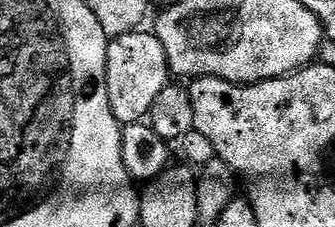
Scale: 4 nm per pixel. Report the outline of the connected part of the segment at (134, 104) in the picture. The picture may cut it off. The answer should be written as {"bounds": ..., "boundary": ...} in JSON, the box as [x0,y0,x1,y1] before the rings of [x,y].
{"bounds":[107,32,169,126],"boundary":[[[132,32],[110,39],[107,44],[107,91],[109,108],[123,126],[142,122],[153,108],[153,100],[169,83],[165,48],[154,32]]]}

